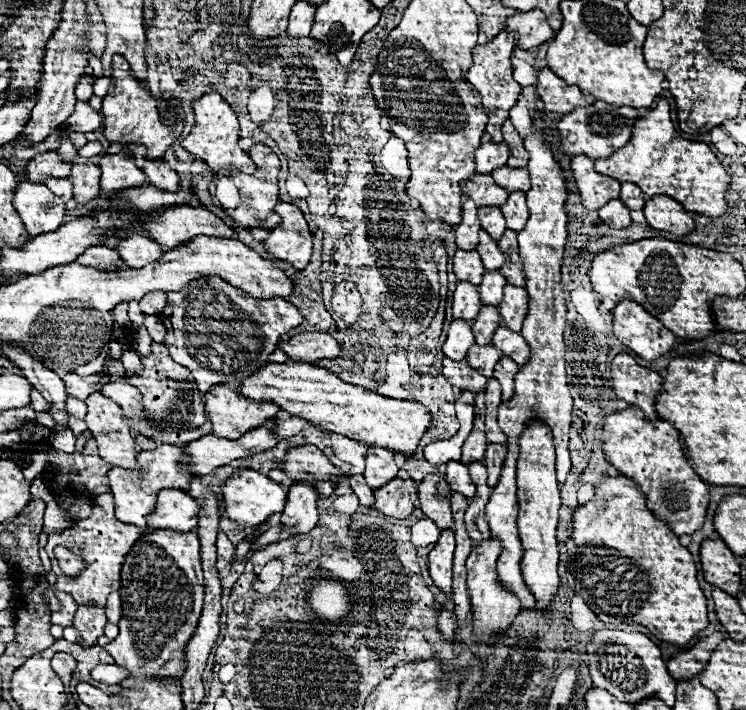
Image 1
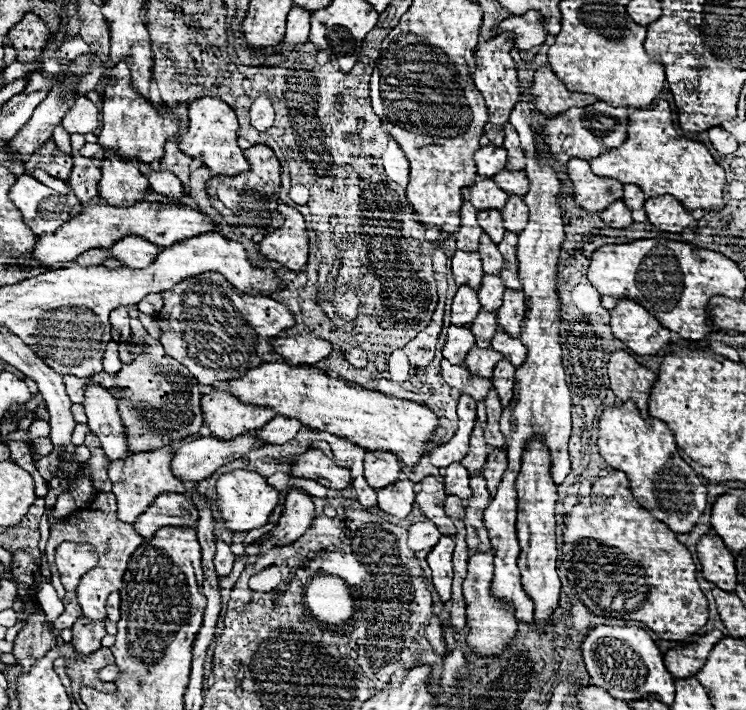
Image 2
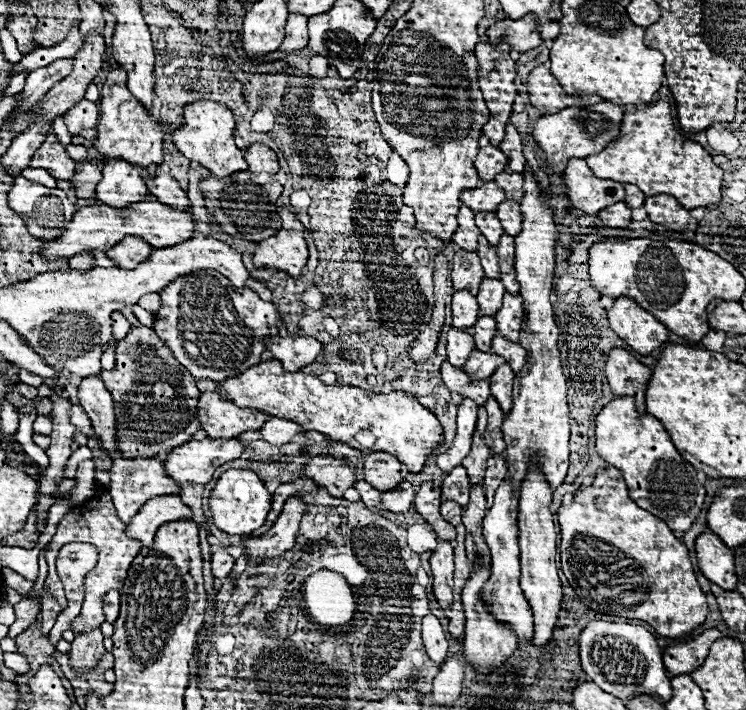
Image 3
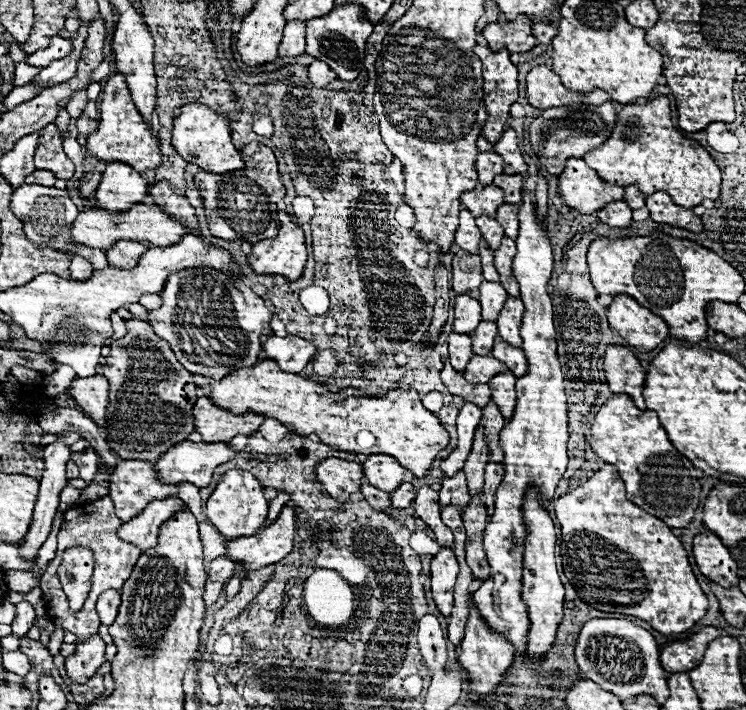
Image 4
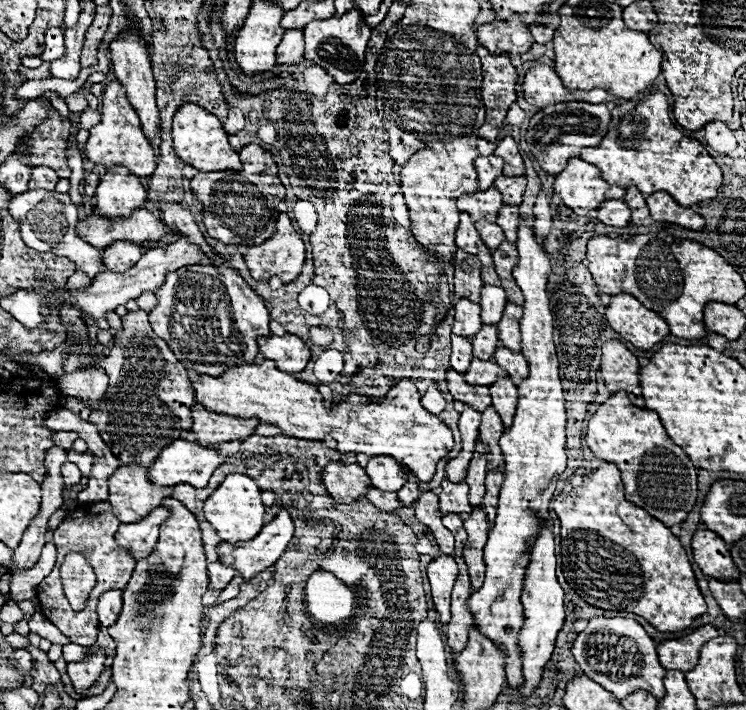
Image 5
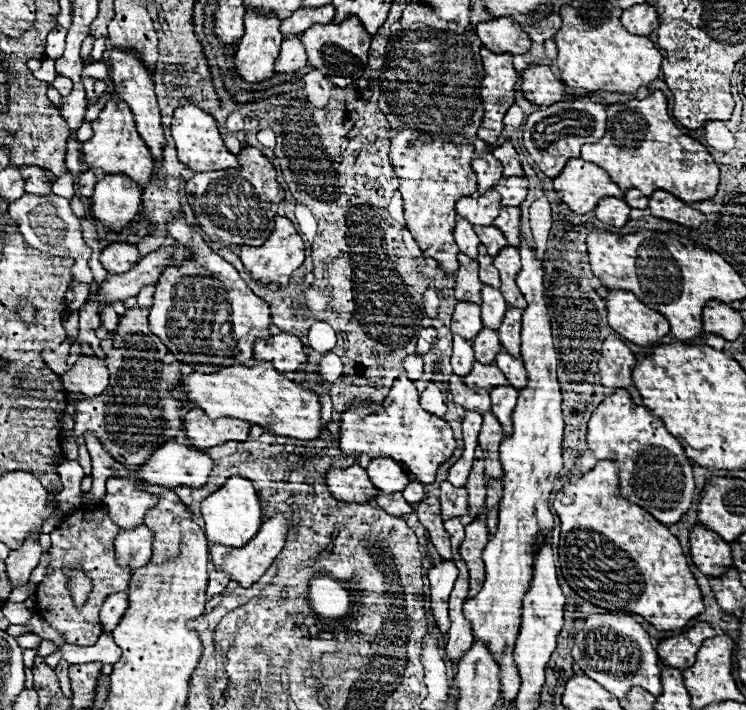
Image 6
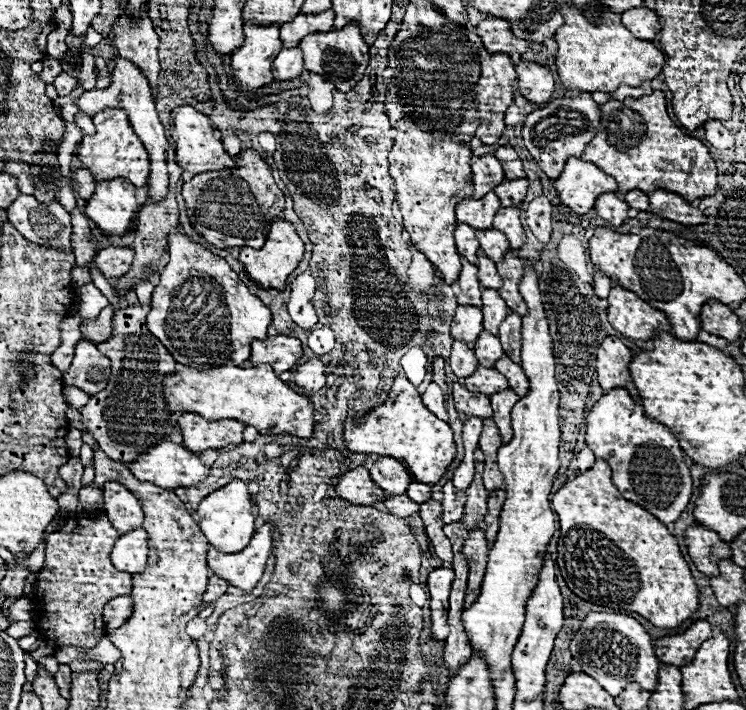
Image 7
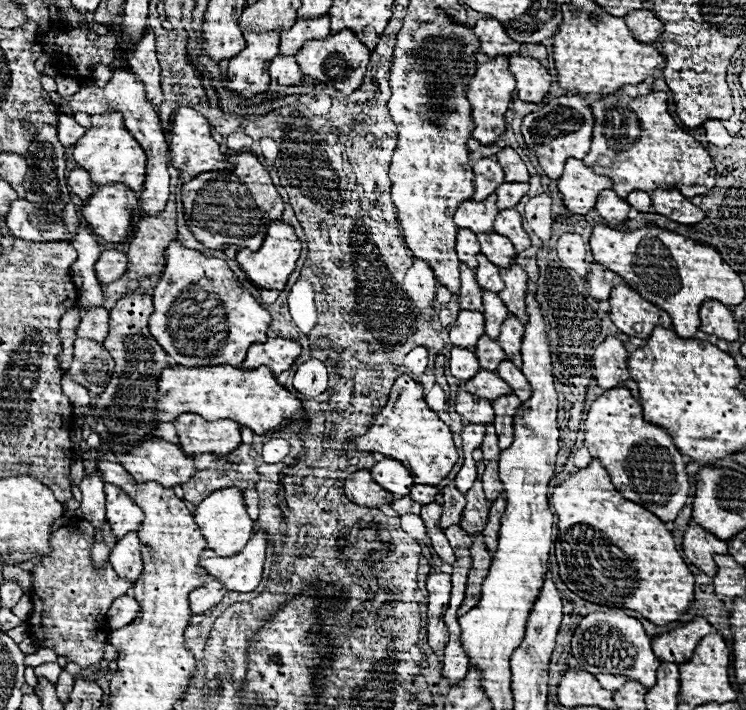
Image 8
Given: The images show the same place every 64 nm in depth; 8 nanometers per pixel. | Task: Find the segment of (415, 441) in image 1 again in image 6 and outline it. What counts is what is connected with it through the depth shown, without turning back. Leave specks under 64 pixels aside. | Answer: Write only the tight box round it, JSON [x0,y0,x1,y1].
[176,362,456,484]

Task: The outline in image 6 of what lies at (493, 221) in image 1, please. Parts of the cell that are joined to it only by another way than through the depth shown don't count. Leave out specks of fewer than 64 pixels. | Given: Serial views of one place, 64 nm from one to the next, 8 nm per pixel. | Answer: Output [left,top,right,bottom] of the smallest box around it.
[474,226,508,256]

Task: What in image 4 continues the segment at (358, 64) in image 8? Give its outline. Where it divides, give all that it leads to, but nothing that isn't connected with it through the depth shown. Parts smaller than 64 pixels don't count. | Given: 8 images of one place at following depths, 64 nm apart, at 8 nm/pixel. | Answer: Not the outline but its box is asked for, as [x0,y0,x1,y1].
[306,4,374,82]

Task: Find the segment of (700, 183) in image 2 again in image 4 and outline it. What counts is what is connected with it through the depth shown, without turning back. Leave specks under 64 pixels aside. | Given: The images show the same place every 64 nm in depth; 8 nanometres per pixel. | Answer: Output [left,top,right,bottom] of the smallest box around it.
[582,96,720,208]

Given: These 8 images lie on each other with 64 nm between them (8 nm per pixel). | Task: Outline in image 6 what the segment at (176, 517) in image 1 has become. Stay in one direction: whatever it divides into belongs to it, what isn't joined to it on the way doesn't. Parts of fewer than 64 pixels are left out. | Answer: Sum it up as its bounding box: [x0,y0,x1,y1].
[114,524,152,570]

